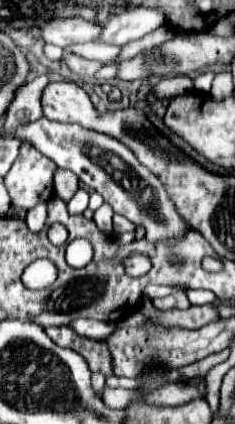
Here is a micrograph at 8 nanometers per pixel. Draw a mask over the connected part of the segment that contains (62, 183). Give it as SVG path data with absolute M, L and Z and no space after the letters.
M56 170L54 174L54 190L56 190L56 196L64 202L68 202L74 192L78 190L78 178L70 172L70 170Z

